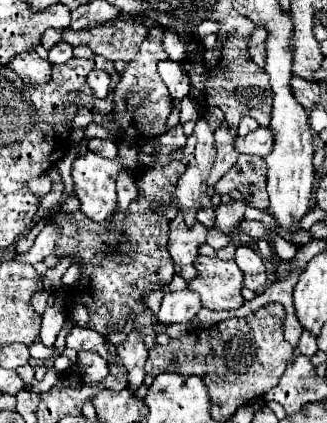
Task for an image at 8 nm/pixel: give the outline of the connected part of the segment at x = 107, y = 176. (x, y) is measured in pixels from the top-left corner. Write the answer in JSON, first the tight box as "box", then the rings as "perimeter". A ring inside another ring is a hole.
{"box":[72,152,124,222],"perimeter":[[[88,152],[74,160],[72,178],[80,210],[96,222],[104,222],[116,210],[116,178],[124,170],[122,158],[114,160]]]}

